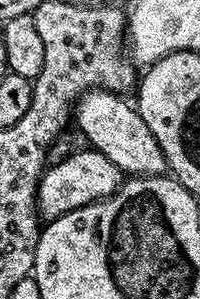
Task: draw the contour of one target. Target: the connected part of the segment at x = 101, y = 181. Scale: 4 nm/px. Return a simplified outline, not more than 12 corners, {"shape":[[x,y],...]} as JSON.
{"shape":[[84,147],[48,166],[37,185],[46,222],[104,201],[123,174]]}

